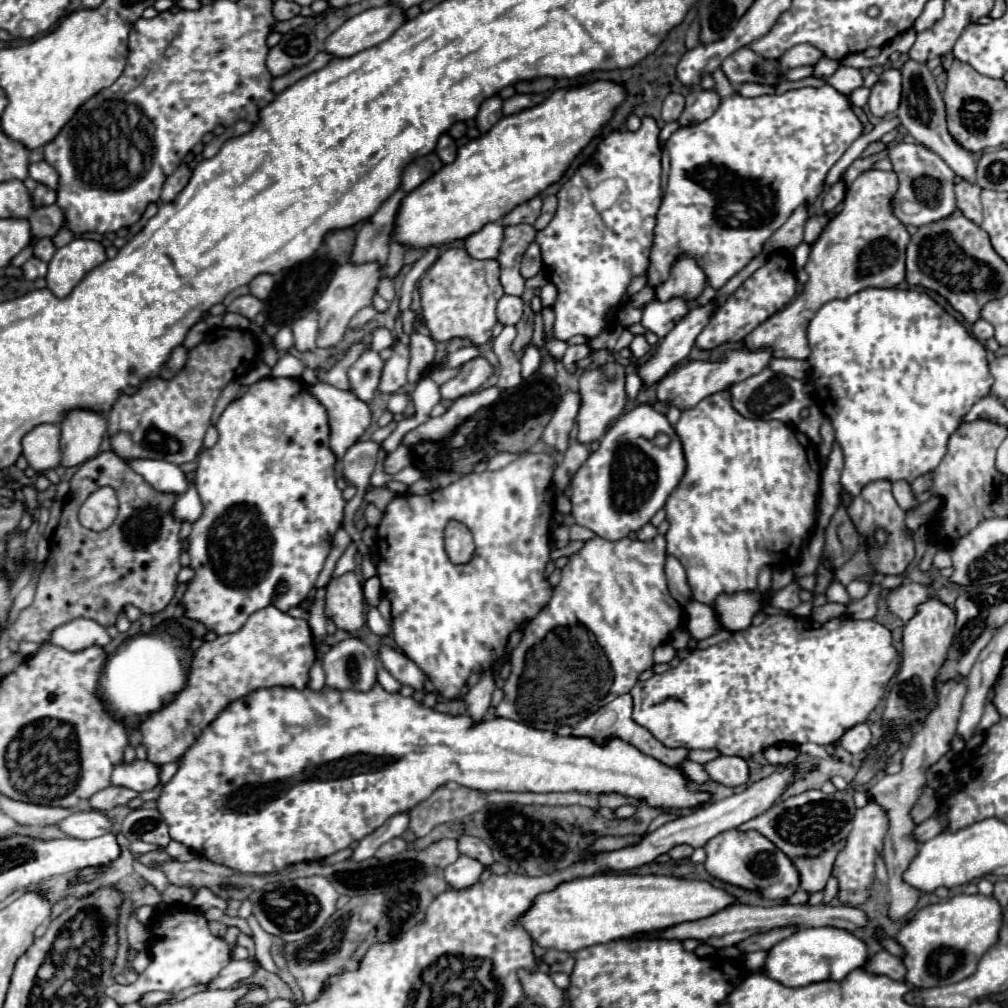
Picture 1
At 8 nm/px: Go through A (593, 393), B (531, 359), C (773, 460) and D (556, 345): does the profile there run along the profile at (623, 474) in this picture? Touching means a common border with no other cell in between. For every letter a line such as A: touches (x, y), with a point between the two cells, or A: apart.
A: touches (610, 424)
B: apart
C: touches (685, 465)
D: apart

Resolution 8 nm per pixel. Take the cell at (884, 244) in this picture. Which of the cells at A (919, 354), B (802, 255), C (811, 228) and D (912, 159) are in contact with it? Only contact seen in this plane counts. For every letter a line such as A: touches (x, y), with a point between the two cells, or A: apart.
A: touches (832, 300)
B: touches (808, 256)
C: touches (821, 232)
D: touches (894, 197)

